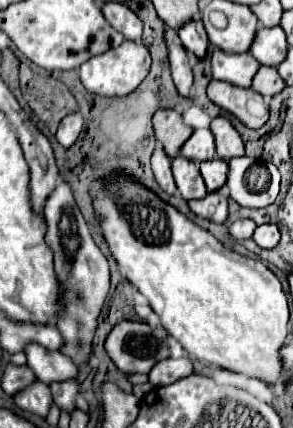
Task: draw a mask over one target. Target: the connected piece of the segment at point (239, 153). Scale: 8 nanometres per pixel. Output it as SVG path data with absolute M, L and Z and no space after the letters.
M217 117L211 123L211 131L215 135L215 145L217 145L217 157L223 161L229 161L233 157L243 157L245 147L239 137L239 133L233 129L229 119Z

